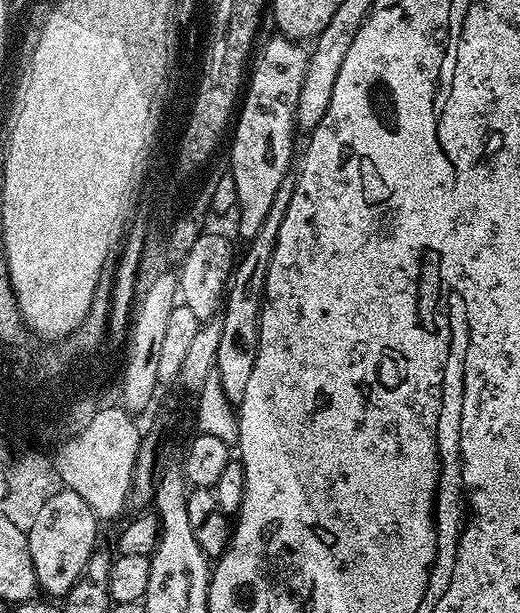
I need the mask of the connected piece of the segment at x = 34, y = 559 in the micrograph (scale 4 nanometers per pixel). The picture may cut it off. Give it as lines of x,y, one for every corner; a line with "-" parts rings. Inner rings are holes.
65,489
46,501
46,505
40,510
35,524
26,533
30,545
30,561
34,565
36,581
39,590
48,594
45,596
56,597
52,595
57,595
57,597
63,597
68,595
70,589
79,581
80,575
90,561
92,552
97,550
98,547
96,526
98,526
96,515
90,509
90,505
86,505
86,501
82,501
82,497
78,497
78,493

